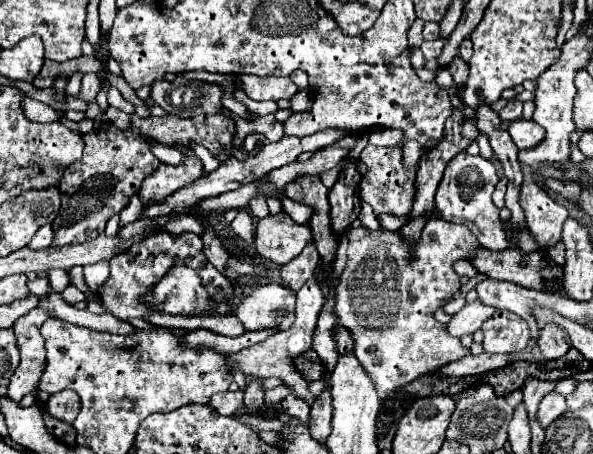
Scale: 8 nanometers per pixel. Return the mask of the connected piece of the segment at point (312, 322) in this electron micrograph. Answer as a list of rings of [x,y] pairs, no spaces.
[[[310,278],[296,294],[296,320],[288,330],[282,330],[278,334],[274,334],[272,338],[268,338],[262,344],[256,344],[252,348],[240,350],[236,354],[232,354],[232,358],[228,358],[228,364],[236,364],[244,374],[252,374],[254,378],[278,378],[282,380],[282,384],[286,384],[292,394],[296,398],[302,398],[308,402],[308,406],[312,406],[312,400],[316,400],[310,392],[308,392],[308,382],[304,380],[304,376],[296,370],[294,366],[294,358],[302,356],[306,350],[312,348],[312,332],[316,328],[316,320],[318,320],[318,312],[322,308],[322,290],[320,284]]]

